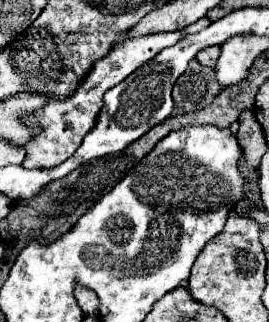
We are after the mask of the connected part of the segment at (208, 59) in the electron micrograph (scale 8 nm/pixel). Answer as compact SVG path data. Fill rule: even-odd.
M206 47L206 49L202 49L196 57L198 57L198 61L202 63L202 65L206 65L206 67L212 67L214 69L214 63L218 61L218 55L220 55L220 47Z

